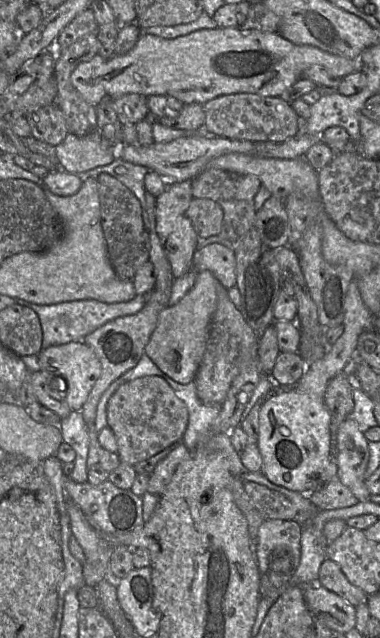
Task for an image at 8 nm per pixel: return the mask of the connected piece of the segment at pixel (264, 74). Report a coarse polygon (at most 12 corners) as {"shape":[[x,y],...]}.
{"shape":[[201,29],[142,33],[123,55],[99,53],[71,73],[103,97],[280,97],[320,65],[345,58],[280,33]]}

